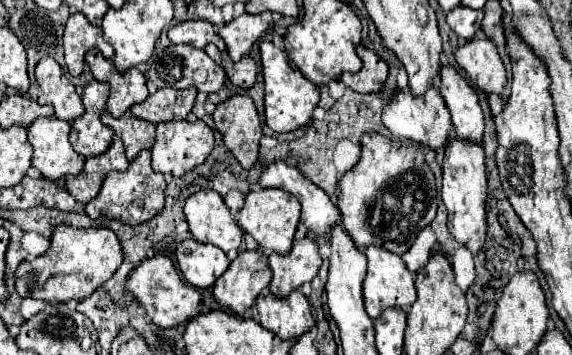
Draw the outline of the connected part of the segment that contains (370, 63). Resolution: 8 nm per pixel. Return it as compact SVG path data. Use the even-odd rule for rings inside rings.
M356 45L356 53L362 59L362 69L358 73L344 73L340 81L358 93L380 91L382 83L388 77L388 65L364 45Z

